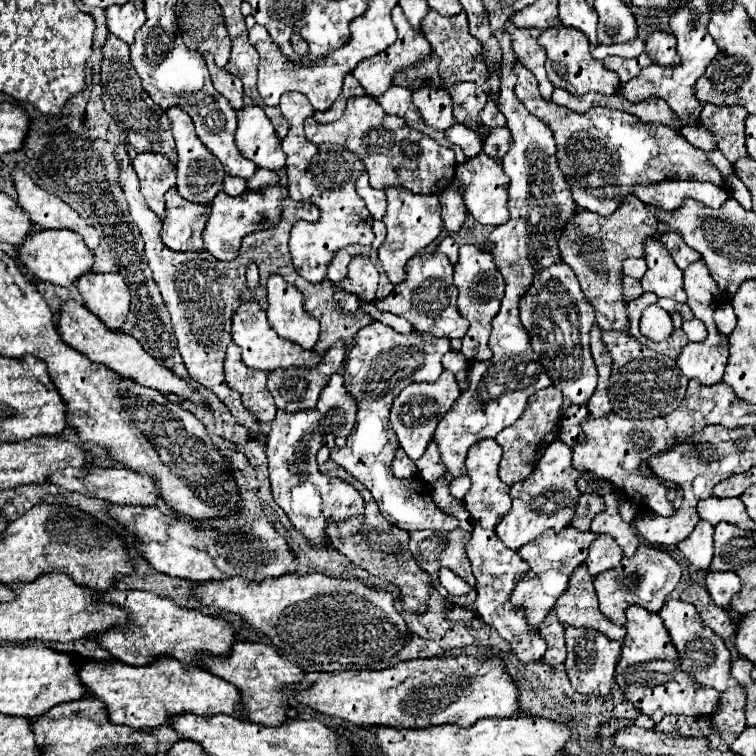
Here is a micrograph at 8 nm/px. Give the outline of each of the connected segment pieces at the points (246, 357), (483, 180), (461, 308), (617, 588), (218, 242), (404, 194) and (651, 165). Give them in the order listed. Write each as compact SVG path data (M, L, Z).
M254 300L240 304L240 310L236 310L236 314L232 316L232 338L234 338L234 344L238 344L242 348L242 360L248 368L256 368L266 374L270 374L278 368L290 368L290 366L312 368L312 364L310 364L312 354L308 350L304 350L302 346L298 346L296 342L280 338L268 324L266 312Z
M480 152L476 158L466 160L464 166L456 168L456 176L464 182L464 204L468 212L474 216L476 222L486 224L486 226L500 226L502 222L508 220L508 182L510 178L504 174L498 162L488 158L484 152Z
M474 244L460 246L460 258L454 266L454 284L458 288L458 312L470 322L468 332L462 338L462 354L466 360L490 360L492 350L488 348L490 338L490 322L500 310L500 300L504 296L504 278L500 276L500 270L496 270L496 264L492 262L492 256L484 250L480 250Z
M642 544L630 560L624 560L624 564L620 564L618 568L602 572L594 578L594 588L600 600L600 610L608 620L620 626L626 622L624 610L632 604L638 604L650 612L658 612L664 606L670 592L676 588L680 576L682 576L682 570L668 552L658 550L650 544Z
M272 186L262 192L250 192L246 190L242 196L228 196L226 192L216 194L212 202L212 214L208 218L208 224L204 228L204 248L216 256L218 260L232 260L238 254L240 242L244 236L270 228L280 220L280 200L286 198L288 190L284 186Z
M390 186L386 190L388 196L388 208L382 218L382 222L388 228L386 240L382 242L378 250L378 260L390 278L392 284L398 284L404 280L404 268L406 262L416 256L422 248L426 248L434 238L442 232L442 218L440 218L440 202L434 194L412 194L410 190L404 190L404 186Z
M514 62L514 74L518 78L514 86L518 100L528 108L530 114L550 124L550 130L554 132L558 166L578 208L608 216L620 206L622 196L632 194L636 184L648 186L664 178L708 180L712 184L722 184L720 172L708 162L706 154L694 148L672 128L662 124L642 124L636 116L622 110L592 108L584 114L572 112L554 104L552 100L544 100L536 86L536 78L532 78L532 72L520 62Z

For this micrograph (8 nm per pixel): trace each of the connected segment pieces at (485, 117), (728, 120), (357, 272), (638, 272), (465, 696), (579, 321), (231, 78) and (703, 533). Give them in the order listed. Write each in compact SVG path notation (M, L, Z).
M488 100L484 110L482 110L482 122L490 128L498 128L498 126L506 126L506 118L500 114L500 110L496 108L494 100Z
M704 104L700 112L700 124L708 128L722 154L726 160L732 164L736 158L746 156L746 146L744 146L744 120L748 112L742 106L714 106L714 104Z
M354 256L348 268L344 290L354 292L360 300L374 300L378 288L378 270L366 256Z
M628 258L624 264L622 264L622 272L626 276L634 276L634 278L642 278L644 272L646 272L646 262L644 258Z
M428 658L398 662L386 670L342 670L342 672L318 672L318 680L308 690L296 692L296 700L326 716L338 716L356 726L390 726L390 728L428 728L438 724L458 724L462 728L472 726L480 718L506 718L518 716L520 706L516 702L518 690L510 680L504 662L498 658Z
M556 262L548 268L536 270L536 278L534 278L532 286L526 290L524 298L520 298L518 308L520 308L520 320L522 320L524 328L528 330L528 334L532 334L532 338L530 338L532 350L540 356L540 362L542 362L546 374L552 378L552 386L562 392L562 398L564 398L564 406L560 408L562 414L566 412L566 408L570 404L586 404L596 390L596 366L594 366L594 360L590 354L590 344L588 344L588 332L594 324L594 310L584 300L584 294L580 290L580 284L576 280L572 268L566 262Z
M206 56L206 64L208 64L208 70L210 70L210 76L212 76L212 84L214 88L228 98L230 106L234 110L240 110L240 106L244 106L244 90L242 90L242 82L240 78L236 78L234 74L230 74L228 70L224 68L218 68L214 62L212 62L212 56Z
M698 522L698 528L694 528L692 534L678 544L690 564L700 570L708 570L712 562L712 532L714 528L708 526L708 522Z

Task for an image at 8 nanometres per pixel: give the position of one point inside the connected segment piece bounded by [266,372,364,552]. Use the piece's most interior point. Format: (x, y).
(312, 501)

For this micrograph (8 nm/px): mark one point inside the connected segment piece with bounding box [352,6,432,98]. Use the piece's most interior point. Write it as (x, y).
(375, 74)

